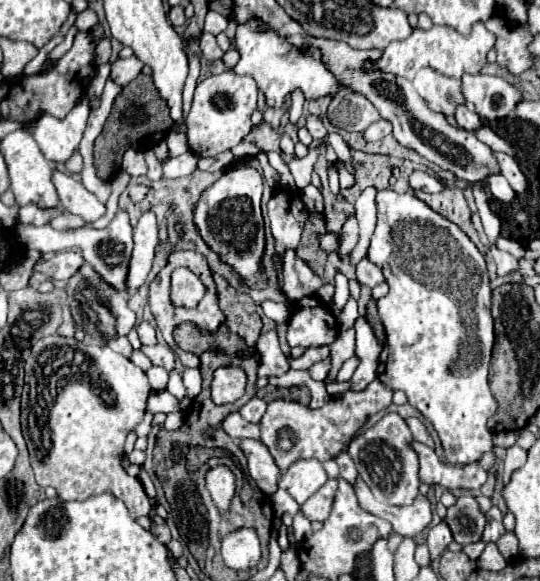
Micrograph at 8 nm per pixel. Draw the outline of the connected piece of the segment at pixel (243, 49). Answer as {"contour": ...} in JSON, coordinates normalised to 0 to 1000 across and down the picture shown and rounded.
{"contour":[[[474,34],[441,41],[437,52],[437,83],[444,90],[444,107],[433,114],[437,127],[459,127],[474,138],[478,151],[493,162],[496,182],[522,182],[526,165],[533,165],[544,151],[556,151],[567,169],[593,169],[630,155],[630,145],[619,138],[615,124],[596,110],[589,86],[552,86],[537,72],[522,69],[511,55],[478,52],[481,41]]]}

